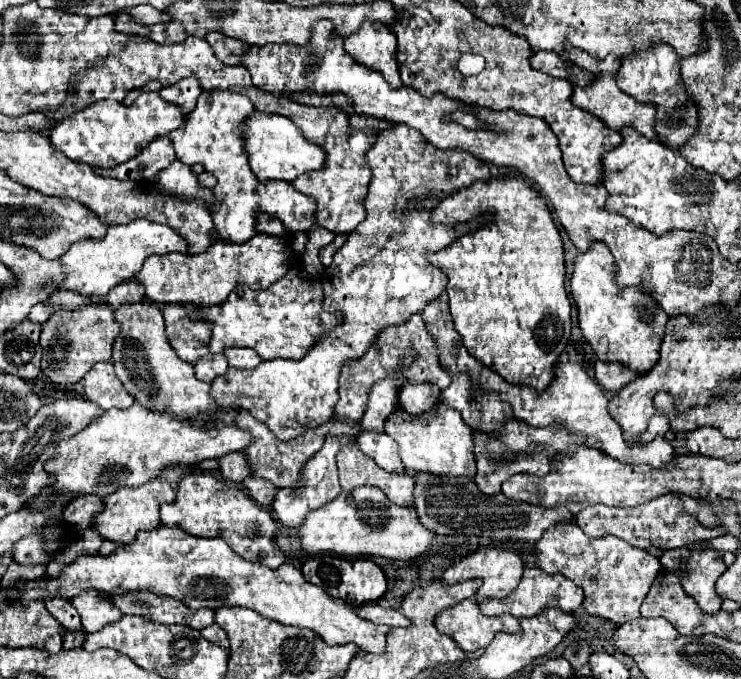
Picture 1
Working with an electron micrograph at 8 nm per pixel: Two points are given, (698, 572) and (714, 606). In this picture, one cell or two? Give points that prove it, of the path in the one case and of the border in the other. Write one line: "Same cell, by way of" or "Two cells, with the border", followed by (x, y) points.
Same cell, by way of (707, 606)

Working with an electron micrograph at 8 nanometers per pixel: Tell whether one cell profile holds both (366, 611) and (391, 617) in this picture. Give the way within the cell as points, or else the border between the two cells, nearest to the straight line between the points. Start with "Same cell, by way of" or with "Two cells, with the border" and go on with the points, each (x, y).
Same cell, by way of (379, 613)

